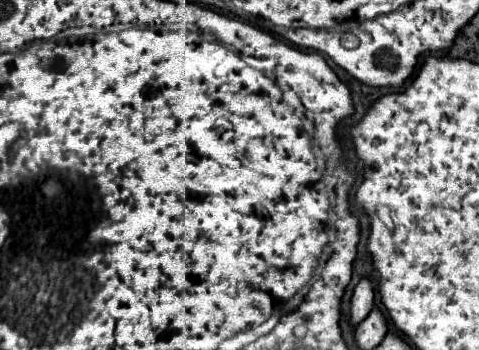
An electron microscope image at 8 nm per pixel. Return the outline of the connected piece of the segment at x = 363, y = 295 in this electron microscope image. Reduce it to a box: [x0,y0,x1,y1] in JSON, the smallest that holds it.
[351,279,373,325]

